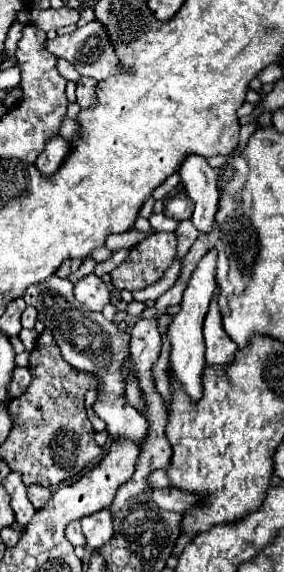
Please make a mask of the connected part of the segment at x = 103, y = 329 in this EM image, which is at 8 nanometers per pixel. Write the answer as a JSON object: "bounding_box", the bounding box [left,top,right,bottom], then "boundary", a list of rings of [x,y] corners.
{"bounding_box":[23,275,147,449],"boundary":[[[53,275],[47,281],[29,287],[23,299],[27,305],[33,305],[39,311],[39,321],[53,331],[63,359],[75,369],[89,371],[101,379],[101,387],[97,389],[101,397],[93,409],[107,423],[105,431],[109,433],[111,441],[127,439],[141,449],[143,439],[147,439],[147,419],[127,403],[121,377],[123,359],[129,355],[129,335],[119,333],[117,325],[109,323],[103,313],[93,313],[87,311],[87,307],[81,307],[81,303],[73,297],[73,283],[69,279],[59,279]]]}

